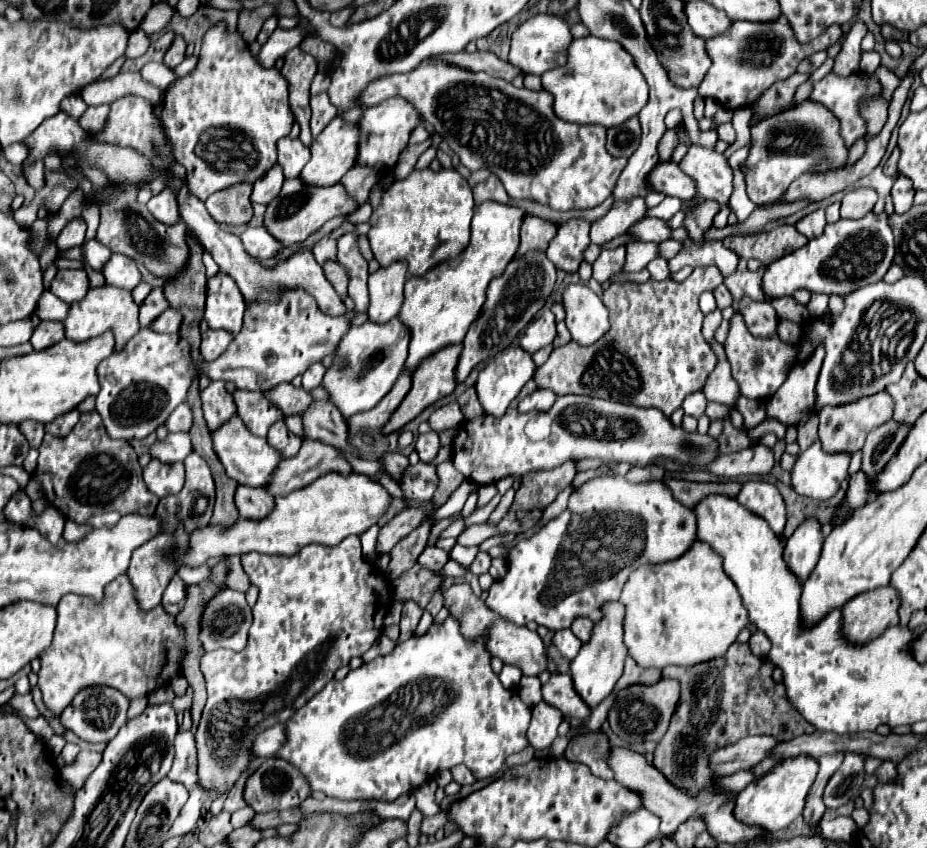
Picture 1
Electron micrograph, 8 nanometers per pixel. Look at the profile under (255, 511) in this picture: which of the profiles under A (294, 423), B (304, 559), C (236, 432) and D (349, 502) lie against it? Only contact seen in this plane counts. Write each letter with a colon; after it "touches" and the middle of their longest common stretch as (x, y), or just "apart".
A: apart
B: apart
C: touches (251, 486)
D: touches (260, 517)

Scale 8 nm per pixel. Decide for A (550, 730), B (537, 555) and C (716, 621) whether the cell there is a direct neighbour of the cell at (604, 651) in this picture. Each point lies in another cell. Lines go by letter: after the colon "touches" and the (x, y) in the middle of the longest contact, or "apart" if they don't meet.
A: apart
B: touches (604, 611)
C: touches (623, 628)

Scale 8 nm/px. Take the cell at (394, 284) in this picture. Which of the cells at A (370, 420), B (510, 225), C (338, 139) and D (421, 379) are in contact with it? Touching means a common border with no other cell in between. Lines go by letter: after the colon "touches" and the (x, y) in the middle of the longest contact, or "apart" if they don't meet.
A: apart
B: touches (403, 296)
C: apart
D: apart

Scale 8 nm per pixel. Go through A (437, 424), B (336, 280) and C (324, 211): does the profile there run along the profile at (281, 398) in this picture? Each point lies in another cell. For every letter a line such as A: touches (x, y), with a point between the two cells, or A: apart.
A: apart
B: apart
C: apart

